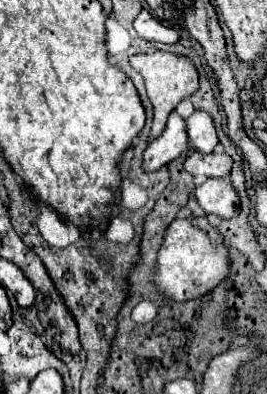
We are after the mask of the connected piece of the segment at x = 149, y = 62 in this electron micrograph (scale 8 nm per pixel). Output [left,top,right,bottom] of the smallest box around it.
[129,50,199,142]

